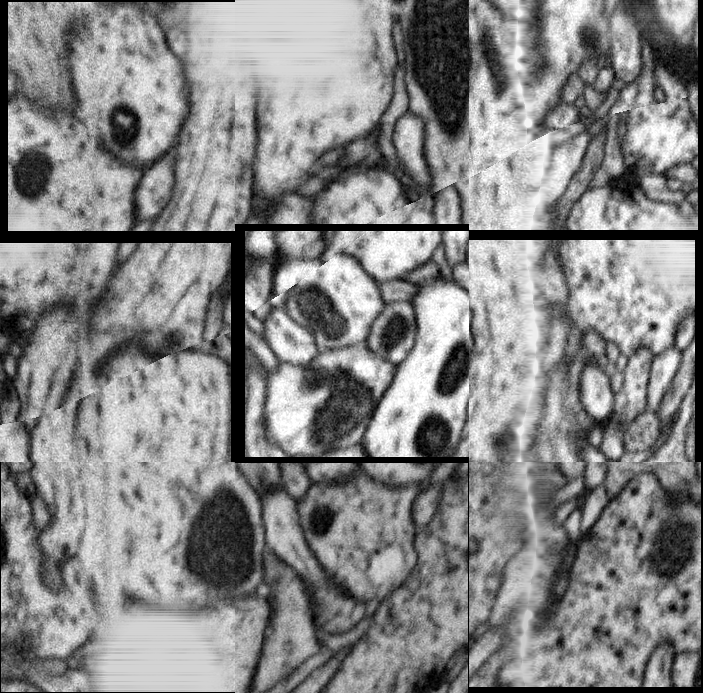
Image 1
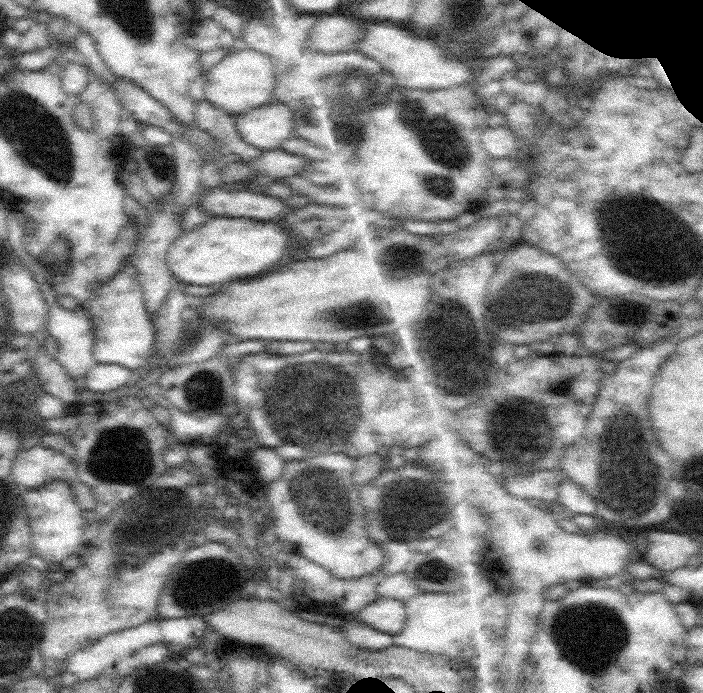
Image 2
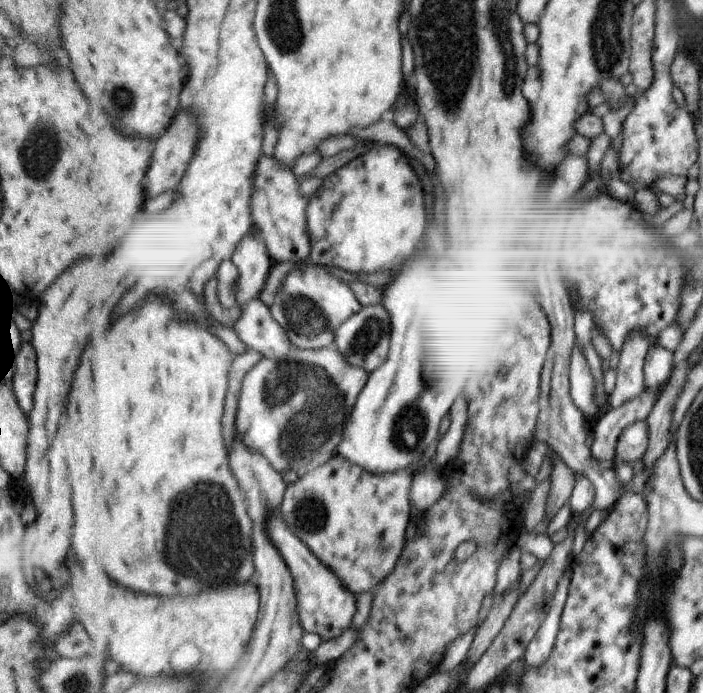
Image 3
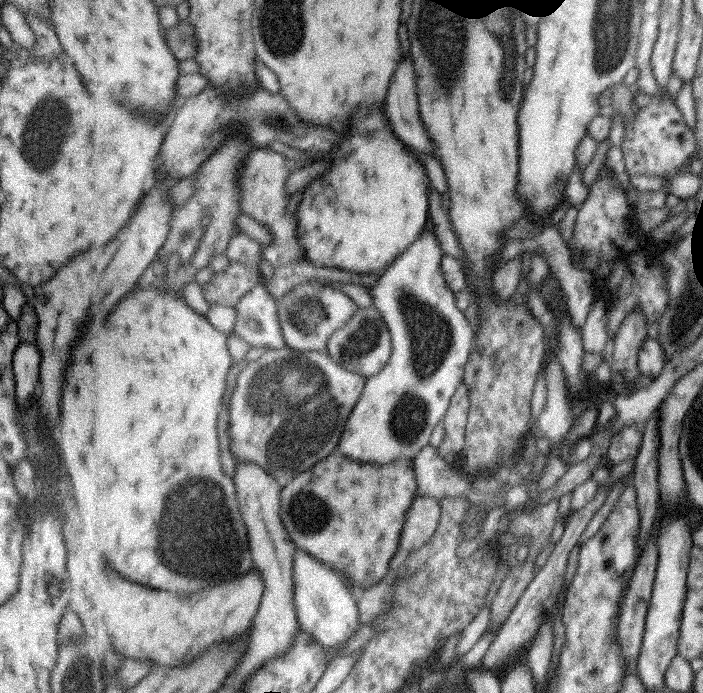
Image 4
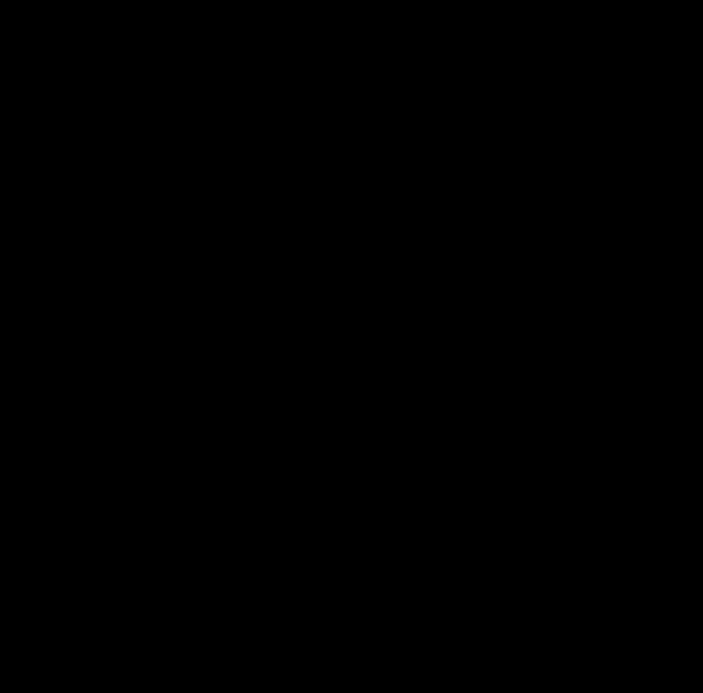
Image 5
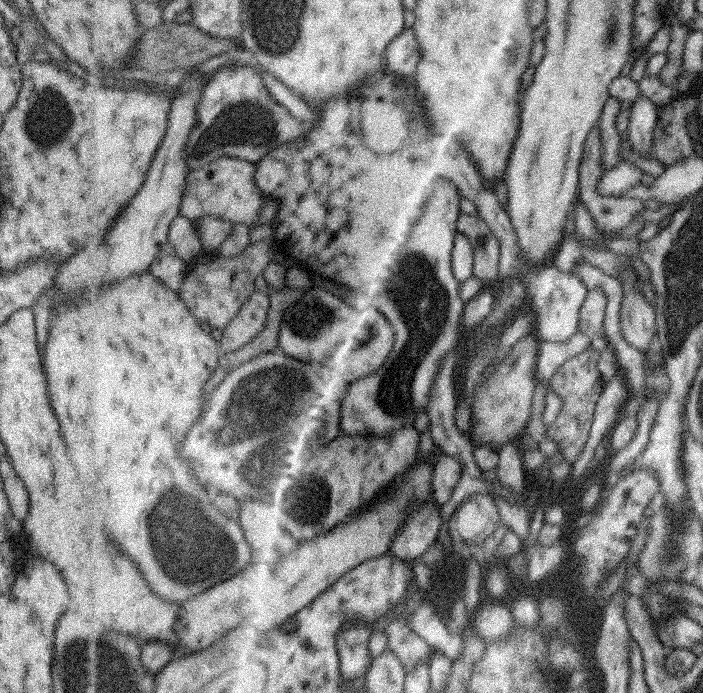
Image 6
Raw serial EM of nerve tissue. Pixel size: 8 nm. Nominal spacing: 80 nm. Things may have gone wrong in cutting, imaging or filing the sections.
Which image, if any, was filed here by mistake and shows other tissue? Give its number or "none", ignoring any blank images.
2

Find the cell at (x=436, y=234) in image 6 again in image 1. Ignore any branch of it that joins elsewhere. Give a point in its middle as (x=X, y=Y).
(x=418, y=425)

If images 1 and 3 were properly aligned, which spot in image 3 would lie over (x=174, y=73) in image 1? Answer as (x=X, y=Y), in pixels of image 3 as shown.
(x=177, y=59)

